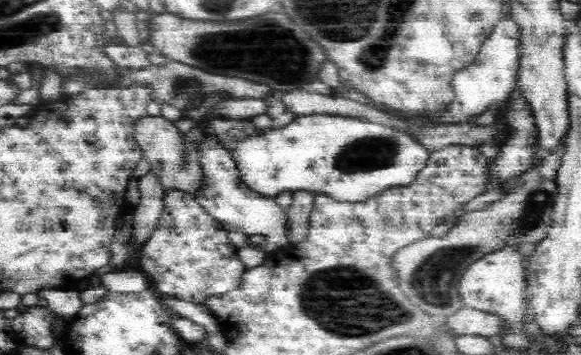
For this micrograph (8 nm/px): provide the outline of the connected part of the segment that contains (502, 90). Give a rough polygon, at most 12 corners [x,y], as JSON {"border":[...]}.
{"border":[[497,22],[474,63],[457,71],[459,97],[437,115],[456,126],[503,103],[518,84],[517,22]]}

